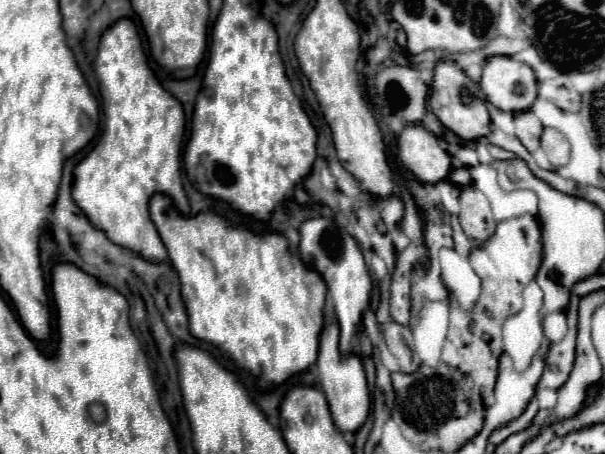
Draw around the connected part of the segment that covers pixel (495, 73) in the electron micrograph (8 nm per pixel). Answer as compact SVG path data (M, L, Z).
M493 56L483 68L479 82L485 98L499 110L521 112L537 98L537 78L525 62L509 56Z

